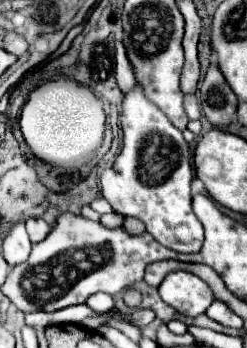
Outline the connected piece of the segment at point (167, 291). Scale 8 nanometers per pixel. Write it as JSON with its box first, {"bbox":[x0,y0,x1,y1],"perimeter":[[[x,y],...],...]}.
{"bbox":[158,271,214,317],"perimeter":[[[188,271],[168,273],[158,287],[158,293],[164,303],[188,317],[202,315],[214,301],[214,293],[208,283]]]}

